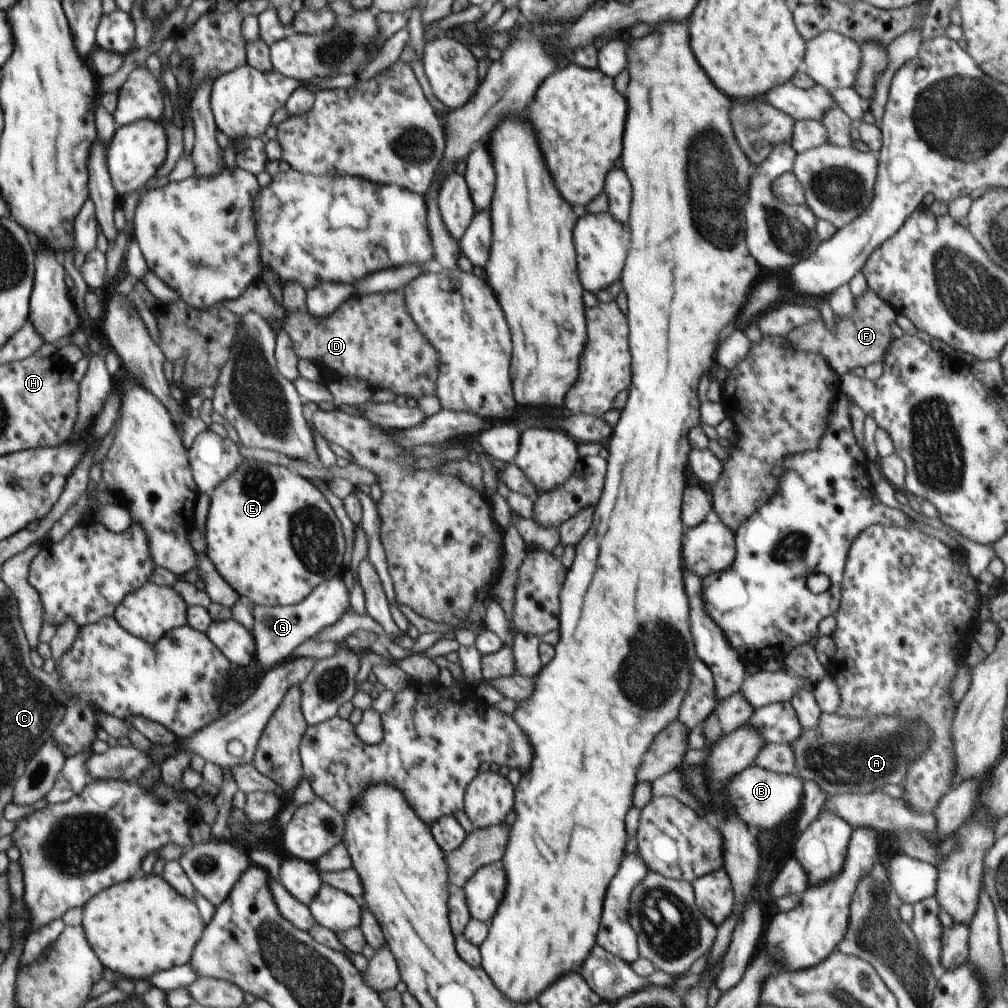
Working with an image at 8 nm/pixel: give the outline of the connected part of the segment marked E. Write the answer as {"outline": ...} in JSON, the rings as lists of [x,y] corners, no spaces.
{"outline":[[[243,459],[242,464],[226,480],[223,480],[211,496],[207,523],[204,532],[206,540],[205,554],[214,564],[218,574],[238,592],[239,596],[247,596],[254,604],[266,606],[295,605],[302,602],[321,582],[338,578],[345,571],[344,554],[346,554],[346,541],[340,520],[336,517],[332,506],[324,494],[314,484],[302,475],[294,474],[288,467],[273,465],[267,461]]]}

